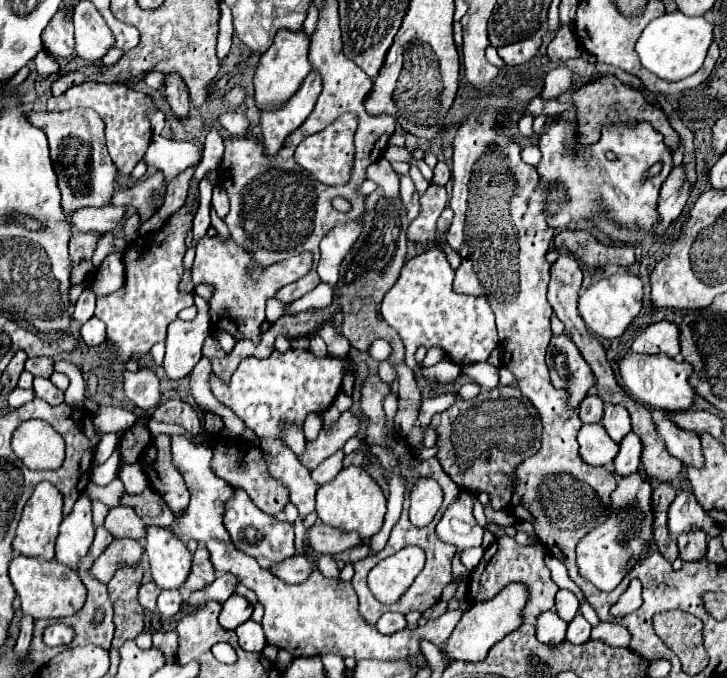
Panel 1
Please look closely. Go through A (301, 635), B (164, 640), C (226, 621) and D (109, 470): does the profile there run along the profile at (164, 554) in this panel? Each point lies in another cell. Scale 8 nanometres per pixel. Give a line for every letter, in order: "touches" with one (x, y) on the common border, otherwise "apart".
A: touches (175, 535)
B: apart
C: apart
D: apart

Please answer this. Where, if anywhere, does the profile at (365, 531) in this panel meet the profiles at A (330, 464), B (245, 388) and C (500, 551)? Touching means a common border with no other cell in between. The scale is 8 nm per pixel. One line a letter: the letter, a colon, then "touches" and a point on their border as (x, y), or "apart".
A: touches (331, 479)
B: touches (315, 498)
C: apart

